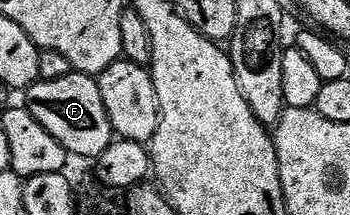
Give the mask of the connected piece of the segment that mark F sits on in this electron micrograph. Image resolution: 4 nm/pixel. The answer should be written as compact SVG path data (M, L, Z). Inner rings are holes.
M72 73L59 79L44 79L33 83L24 98L32 117L36 117L36 121L40 121L40 125L44 125L71 156L97 161L100 153L104 153L116 138L108 121L108 109L104 109L104 99L100 97L97 78Z

